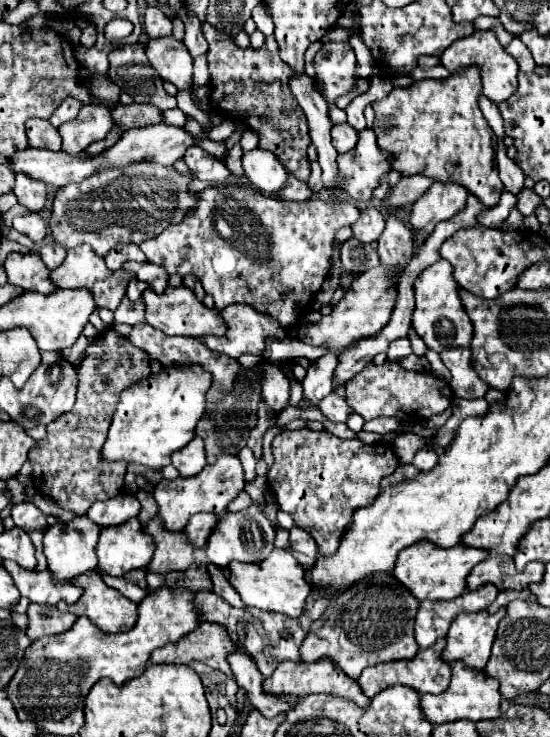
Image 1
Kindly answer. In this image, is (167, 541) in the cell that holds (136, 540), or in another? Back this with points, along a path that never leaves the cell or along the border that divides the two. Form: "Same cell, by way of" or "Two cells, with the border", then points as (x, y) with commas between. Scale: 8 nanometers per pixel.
Two cells, with the border (145, 525), (145, 533), (148, 533), (153, 538), (153, 541), (156, 545), (152, 561), (148, 564), (148, 567), (146, 569)

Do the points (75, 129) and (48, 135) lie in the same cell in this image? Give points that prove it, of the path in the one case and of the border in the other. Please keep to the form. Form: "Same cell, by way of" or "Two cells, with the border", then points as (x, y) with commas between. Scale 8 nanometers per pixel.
Two cells, with the border (57, 127), (62, 139), (61, 151)

